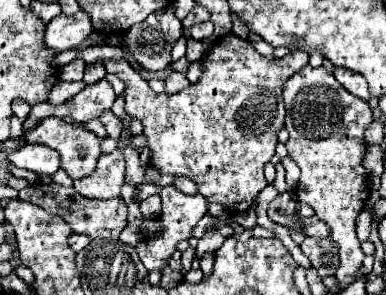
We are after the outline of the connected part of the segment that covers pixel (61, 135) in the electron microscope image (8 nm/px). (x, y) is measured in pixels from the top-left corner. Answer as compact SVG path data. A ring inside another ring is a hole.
M46 117L36 127L24 131L24 137L26 137L28 143L40 143L40 145L56 149L60 153L60 159L62 159L60 167L72 179L84 179L86 175L92 175L94 169L96 169L96 163L98 163L98 157L100 157L100 139L94 133L86 131L78 123L64 123L58 117Z

